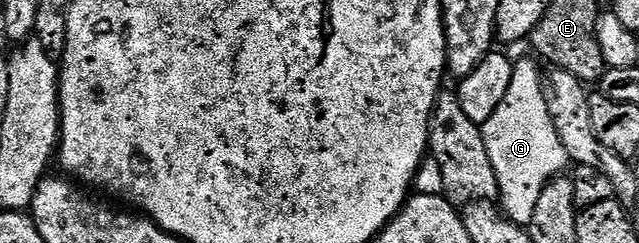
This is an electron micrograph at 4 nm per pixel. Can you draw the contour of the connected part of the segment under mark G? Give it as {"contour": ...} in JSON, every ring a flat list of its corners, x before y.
{"contour":[[519,59,515,63,512,82,508,82,508,94,504,94,504,102,496,106,496,114,492,114,492,118,488,118,488,122,481,125,480,135,486,147,486,159,490,161,490,171,494,172,498,179,498,194,505,215,515,224,530,225,532,213,536,210,536,202,540,202,540,194,546,184,559,175,565,169,562,167,568,164,565,146,558,137,550,113,548,92,544,87,544,74,542,78,541,70,532,61]]}

